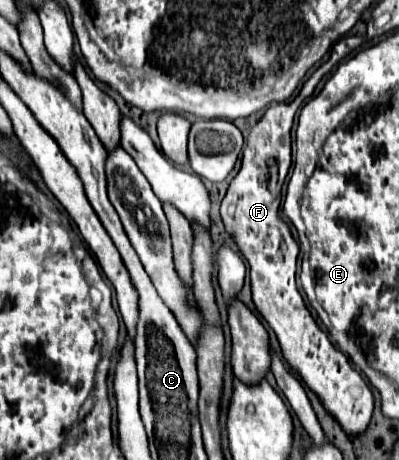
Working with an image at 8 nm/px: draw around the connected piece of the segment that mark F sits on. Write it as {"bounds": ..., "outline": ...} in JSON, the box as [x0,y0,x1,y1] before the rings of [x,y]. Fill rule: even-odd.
{"bounds":[221,39,375,436],"outline":[[[343,39],[336,42],[329,54],[329,60],[313,72],[313,76],[303,84],[297,98],[285,104],[271,104],[263,114],[263,118],[251,128],[251,134],[243,148],[241,170],[229,184],[227,194],[221,202],[221,220],[229,236],[235,238],[239,252],[249,264],[255,308],[277,334],[285,362],[291,366],[293,372],[297,372],[297,376],[309,386],[309,390],[313,390],[319,396],[327,414],[331,414],[335,422],[343,430],[347,430],[347,434],[361,436],[369,428],[373,416],[375,406],[373,392],[363,380],[363,376],[355,372],[355,368],[351,368],[349,358],[329,342],[327,334],[317,326],[311,312],[307,310],[295,286],[299,244],[291,236],[289,224],[279,216],[281,186],[291,166],[293,118],[303,100],[307,100],[313,94],[319,80],[325,74],[329,74],[351,51]]]}

